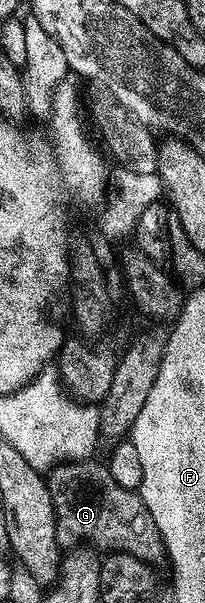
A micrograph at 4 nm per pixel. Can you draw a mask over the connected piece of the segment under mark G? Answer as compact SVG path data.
M98 459L72 460L55 465L46 473L47 489L53 502L53 514L55 515L55 536L64 549L74 550L80 546L86 546L92 550L98 550L103 554L124 552L135 556L138 560L155 562L158 556L164 555L163 540L159 536L157 526L149 514L149 510L143 505L138 491L123 489L113 480L113 475L106 463L98 464Z

